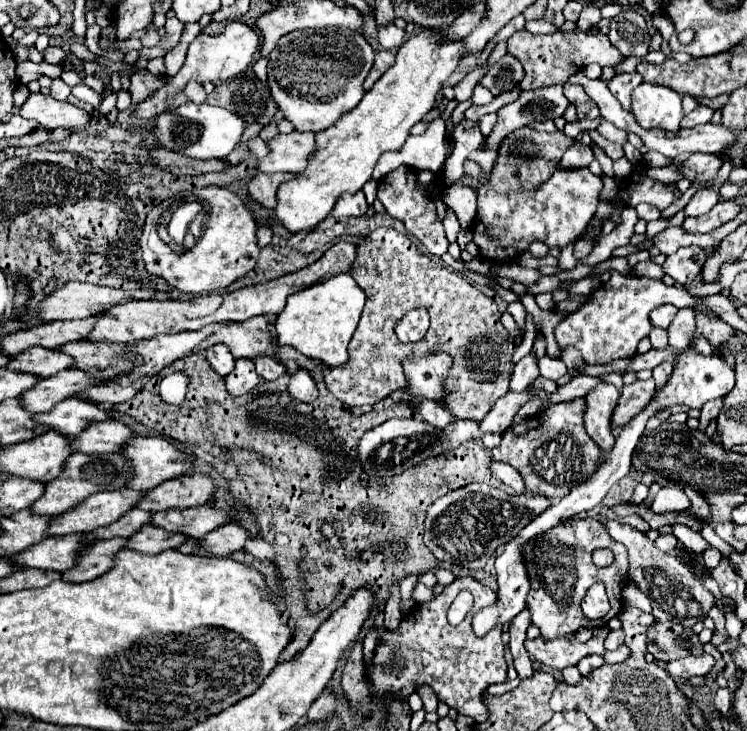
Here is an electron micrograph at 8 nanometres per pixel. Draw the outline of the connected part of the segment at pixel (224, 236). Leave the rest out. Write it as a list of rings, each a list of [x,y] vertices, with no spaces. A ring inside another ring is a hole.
[[[203,187],[203,189],[195,189],[191,195],[195,197],[191,201],[167,199],[163,203],[161,217],[157,209],[153,209],[153,213],[149,211],[147,221],[143,225],[143,235],[139,237],[139,245],[143,251],[145,271],[149,275],[157,275],[165,279],[169,287],[181,293],[205,295],[205,293],[215,293],[229,287],[235,279],[243,277],[255,267],[259,257],[259,247],[255,243],[257,225],[253,215],[245,209],[243,201],[229,189]],[[185,203],[199,205],[199,213],[193,217],[193,221],[201,217],[199,233],[185,233],[183,239],[177,239],[177,241],[173,237],[165,237],[165,229],[169,227],[173,213]]]

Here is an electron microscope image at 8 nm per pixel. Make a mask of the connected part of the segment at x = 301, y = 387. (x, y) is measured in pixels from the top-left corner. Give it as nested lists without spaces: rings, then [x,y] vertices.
[[[299,369],[295,375],[291,375],[287,393],[293,401],[305,399],[305,403],[313,403],[317,399],[317,385],[305,369]]]

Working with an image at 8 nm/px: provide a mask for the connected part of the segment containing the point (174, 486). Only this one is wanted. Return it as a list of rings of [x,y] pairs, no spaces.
[[[205,473],[179,475],[147,491],[147,495],[139,499],[135,507],[151,513],[165,511],[171,507],[197,507],[205,505],[211,499],[213,491],[215,491],[213,479]]]

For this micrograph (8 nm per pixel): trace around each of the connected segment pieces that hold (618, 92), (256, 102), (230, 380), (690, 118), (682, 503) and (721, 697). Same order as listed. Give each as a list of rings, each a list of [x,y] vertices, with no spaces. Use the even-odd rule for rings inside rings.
[[[619,73],[619,75],[615,75],[609,83],[607,83],[607,87],[609,87],[609,91],[615,95],[615,99],[623,105],[623,109],[627,109],[629,111],[629,107],[631,107],[631,91],[641,83],[643,79],[641,79],[641,75],[639,73]]]
[[[245,71],[243,75],[217,85],[215,91],[207,95],[207,103],[235,111],[245,123],[259,123],[261,127],[269,125],[277,113],[269,89],[259,83],[253,71]]]
[[[239,359],[235,363],[235,369],[225,377],[225,387],[233,397],[249,393],[257,383],[259,377],[255,375],[255,365],[251,359]]]
[[[699,105],[689,115],[685,115],[681,119],[681,127],[695,127],[695,125],[707,123],[711,117],[713,117],[713,109],[711,107],[705,107],[705,105]]]
[[[661,487],[651,509],[653,513],[669,513],[669,511],[679,511],[679,509],[689,509],[689,507],[691,507],[691,501],[681,489]]]
[[[719,689],[717,691],[717,695],[715,695],[715,707],[717,707],[717,711],[721,715],[727,715],[727,711],[729,711],[729,699],[731,699],[731,691],[727,691],[727,689]]]

